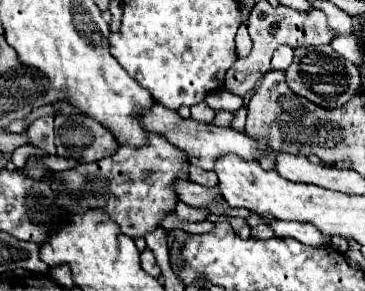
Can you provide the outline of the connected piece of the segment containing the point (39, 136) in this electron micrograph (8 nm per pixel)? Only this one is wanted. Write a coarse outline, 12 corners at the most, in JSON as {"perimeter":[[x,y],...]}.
{"perimeter":[[53,116],[27,128],[33,146],[57,154]]}

